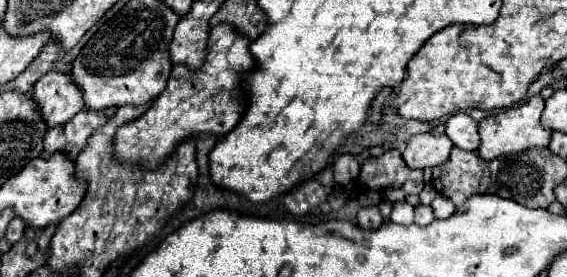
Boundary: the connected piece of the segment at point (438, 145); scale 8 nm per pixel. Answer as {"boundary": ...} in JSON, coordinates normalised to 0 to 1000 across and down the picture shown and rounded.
{"boundary":[[[735,484],[721,498],[718,534],[711,542],[711,578],[721,606],[764,606],[788,578],[795,534],[799,513],[785,484]]]}

